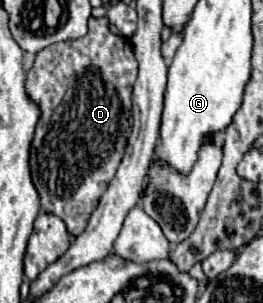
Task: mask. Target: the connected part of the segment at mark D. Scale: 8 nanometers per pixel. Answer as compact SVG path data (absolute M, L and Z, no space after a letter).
M89 18L89 32L75 40L65 40L43 48L33 68L27 72L27 92L41 108L41 120L35 128L35 138L31 146L31 176L33 184L41 196L41 206L45 212L57 214L73 236L79 236L91 212L97 208L101 192L113 180L125 144L129 138L129 112L131 94L137 80L137 60L131 42L123 36L109 32L109 20Z

